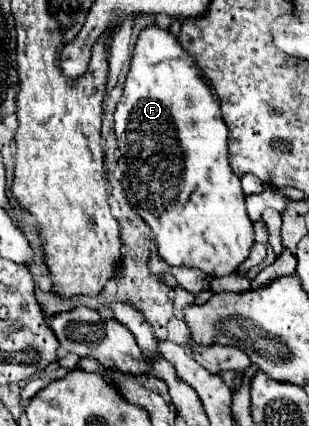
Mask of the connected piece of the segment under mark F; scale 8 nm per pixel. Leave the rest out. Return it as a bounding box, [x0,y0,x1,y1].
[115,25,253,277]

